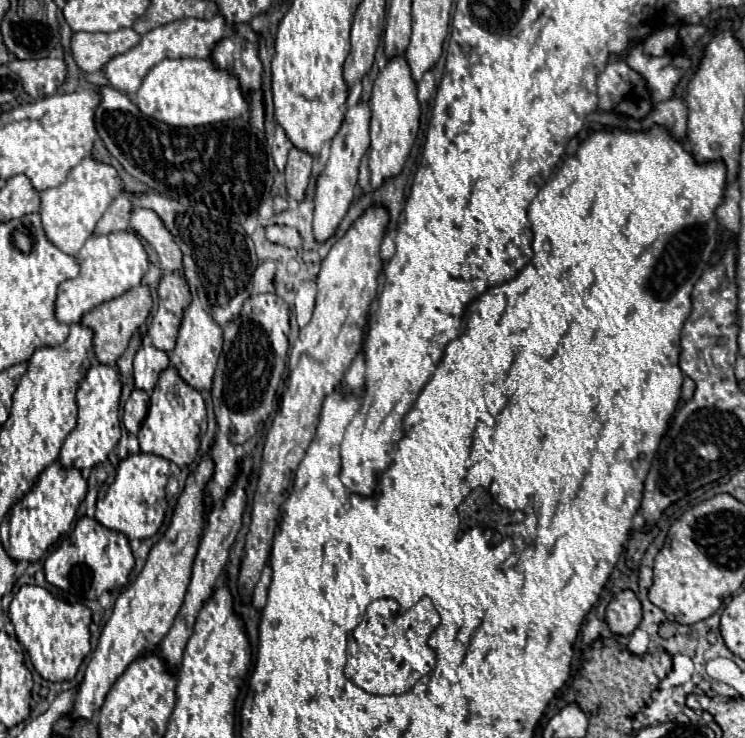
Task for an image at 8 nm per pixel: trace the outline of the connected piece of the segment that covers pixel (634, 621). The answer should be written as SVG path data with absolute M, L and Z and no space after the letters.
M633 591L617 593L607 605L607 625L615 635L631 635L643 619L641 603Z

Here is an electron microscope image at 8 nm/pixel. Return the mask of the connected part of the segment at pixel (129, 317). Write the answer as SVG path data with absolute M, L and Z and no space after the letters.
M139 285L139 287L129 289L121 297L115 297L115 299L103 303L103 305L91 309L89 313L85 313L81 323L95 331L95 355L97 355L97 359L101 363L117 363L121 353L127 349L129 339L145 323L145 319L149 317L151 309L153 309L151 289L147 285Z

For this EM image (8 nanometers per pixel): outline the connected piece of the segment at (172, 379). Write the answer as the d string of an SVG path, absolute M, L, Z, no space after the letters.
M171 367L165 369L159 377L159 383L153 389L149 413L137 435L139 443L141 443L141 451L159 455L179 467L191 465L199 451L199 431L201 431L201 421L205 417L207 417L207 413L205 413L203 397L195 389L191 389L175 373L175 369L171 369Z

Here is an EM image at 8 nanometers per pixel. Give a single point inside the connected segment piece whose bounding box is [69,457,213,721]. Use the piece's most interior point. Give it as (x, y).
(143, 614)

